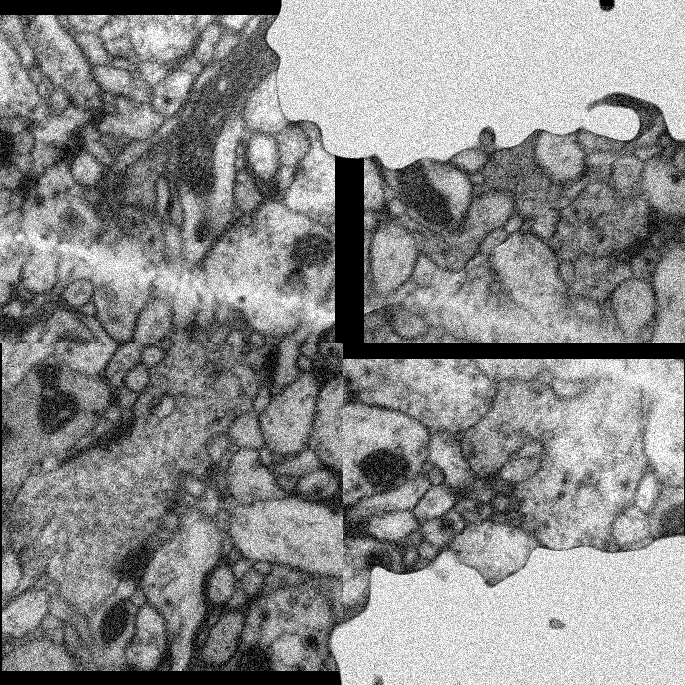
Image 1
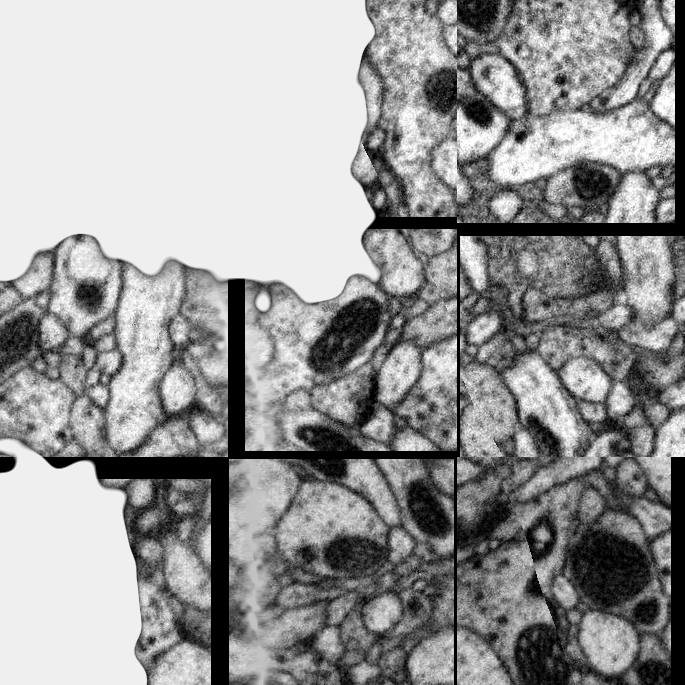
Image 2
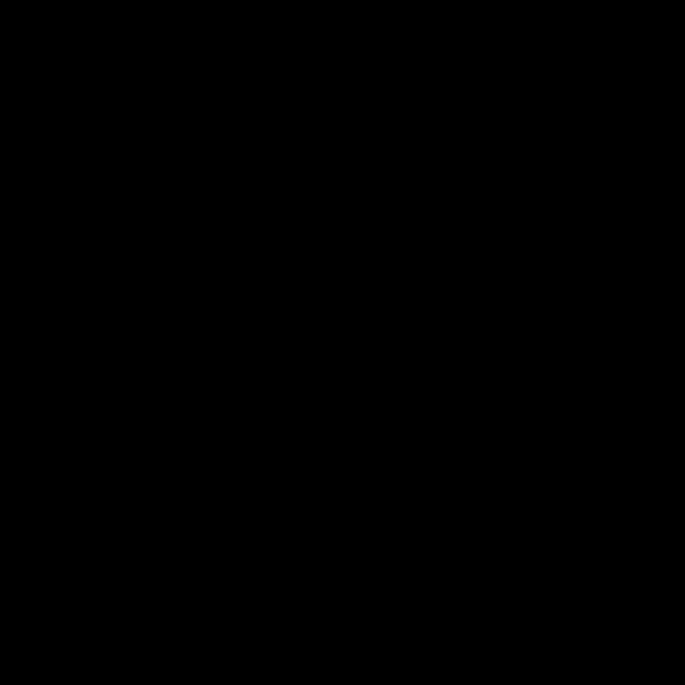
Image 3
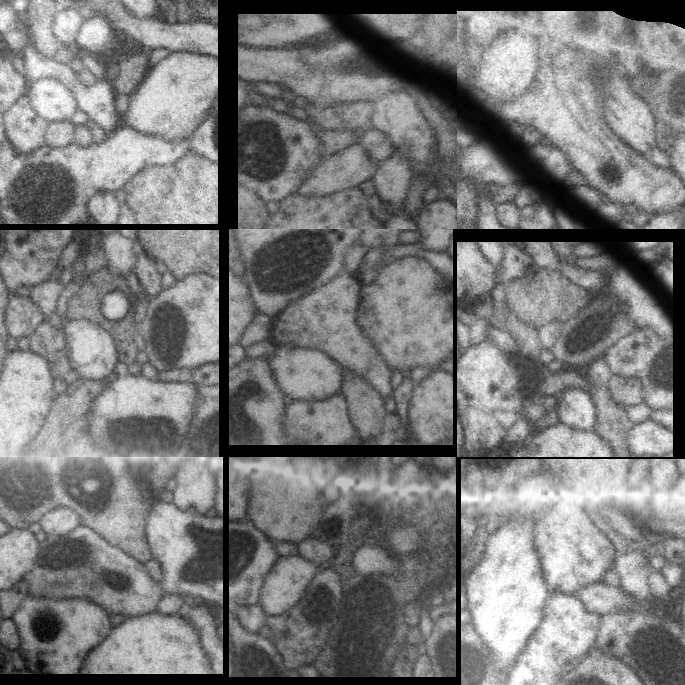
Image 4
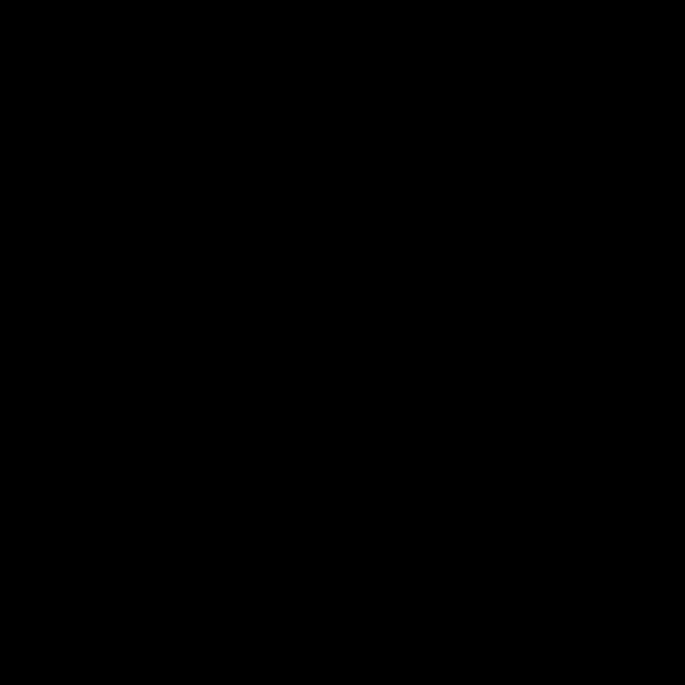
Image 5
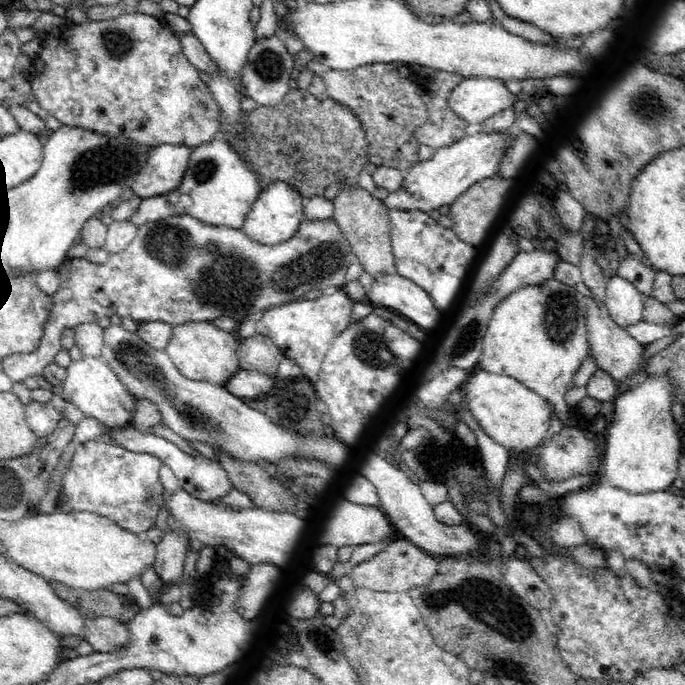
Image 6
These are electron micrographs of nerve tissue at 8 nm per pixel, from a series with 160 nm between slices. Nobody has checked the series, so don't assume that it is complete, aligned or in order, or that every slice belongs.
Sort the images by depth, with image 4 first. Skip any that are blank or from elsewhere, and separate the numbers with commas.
4, 2, 6, 1

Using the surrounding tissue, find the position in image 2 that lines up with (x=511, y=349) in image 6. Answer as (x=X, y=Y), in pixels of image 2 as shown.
(x=320, y=510)

